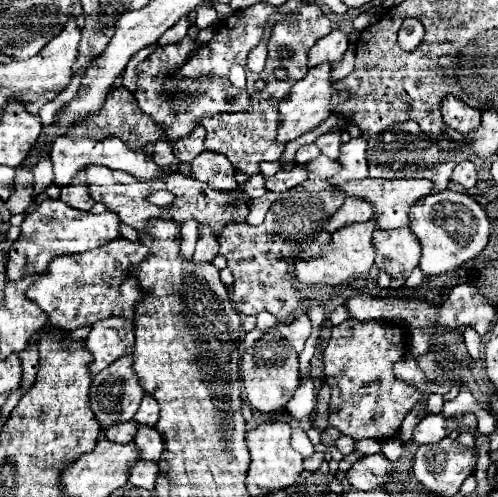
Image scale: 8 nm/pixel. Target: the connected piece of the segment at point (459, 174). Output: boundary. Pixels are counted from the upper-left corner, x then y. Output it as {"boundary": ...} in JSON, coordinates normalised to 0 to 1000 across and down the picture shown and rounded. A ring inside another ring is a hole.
{"boundary":[[[940,322],[928,326],[928,330],[920,330],[920,334],[912,338],[912,346],[908,346],[908,362],[920,366],[920,370],[928,370],[936,382],[944,382],[944,378],[956,374],[956,358],[960,358],[956,338],[952,338],[952,330],[940,326]]]}

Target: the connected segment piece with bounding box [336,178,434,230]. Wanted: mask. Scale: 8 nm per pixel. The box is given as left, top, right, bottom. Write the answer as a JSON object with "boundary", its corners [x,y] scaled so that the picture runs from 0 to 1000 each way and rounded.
{"boundary":[[[731,358],[731,362],[715,362],[715,366],[691,366],[675,374],[683,386],[699,390],[699,394],[715,394],[727,398],[735,406],[747,410],[751,423],[751,443],[759,459],[803,459],[803,455],[819,455],[819,419],[843,398],[843,394],[859,394],[859,386],[867,382],[867,366],[851,362],[851,358],[819,358],[819,362],[755,362],[755,358]]]}

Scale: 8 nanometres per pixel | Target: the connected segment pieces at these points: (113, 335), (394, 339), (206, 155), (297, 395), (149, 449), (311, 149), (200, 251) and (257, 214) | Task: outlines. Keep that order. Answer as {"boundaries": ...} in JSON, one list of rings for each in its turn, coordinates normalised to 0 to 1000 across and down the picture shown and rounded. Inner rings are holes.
{"boundaries":[[[[217,640],[193,648],[173,680],[173,700],[189,716],[181,748],[205,748],[217,732],[269,708],[269,648],[249,640]]],[[[697,644],[667,660],[651,720],[655,773],[667,781],[659,841],[663,857],[679,861],[687,873],[711,885],[779,885],[799,873],[807,845],[819,829],[827,829],[845,801],[841,785],[801,765],[787,748],[791,728],[799,728],[815,712],[815,684],[819,664],[811,656],[763,646]],[[723,684],[747,684],[747,692],[731,696],[727,704]],[[727,805],[743,817],[727,817]]],[[[410,302],[386,322],[386,354],[402,366],[414,366],[430,382],[478,382],[474,366],[474,342],[458,326],[454,314],[442,314],[438,306]]],[[[622,748],[602,753],[602,777],[594,781],[582,813],[574,817],[582,825],[582,833],[586,833],[590,845],[620,851],[627,859],[624,831],[635,815],[635,795],[631,789],[635,785]]],[[[277,857],[277,873],[273,873],[273,881],[269,881],[269,893],[273,893],[277,918],[281,918],[285,926],[317,930],[325,905],[329,905],[325,877],[321,877],[309,861],[285,861],[285,857]]],[[[633,288],[614,290],[594,306],[594,322],[598,322],[598,330],[614,330],[618,322],[635,318],[639,310],[643,310],[643,302],[639,302],[639,294]]],[[[398,459],[398,487],[394,487],[394,507],[390,523],[394,531],[426,527],[430,515],[438,511],[438,475],[426,467],[426,459]]],[[[534,386],[522,398],[498,398],[498,419],[502,419],[502,427],[494,435],[498,451],[518,455],[530,443],[530,435],[534,435],[534,427],[550,402],[554,402],[554,390],[546,390],[546,386]]]]}

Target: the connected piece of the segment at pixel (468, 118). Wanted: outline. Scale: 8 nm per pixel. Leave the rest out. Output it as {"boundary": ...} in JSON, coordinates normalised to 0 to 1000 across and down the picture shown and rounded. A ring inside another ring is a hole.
{"boundary":[[[900,189],[900,193],[892,193],[892,201],[884,209],[888,209],[884,225],[888,225],[896,254],[904,254],[928,270],[940,270],[964,254],[964,233],[968,233],[964,221],[944,217],[916,193]]]}

